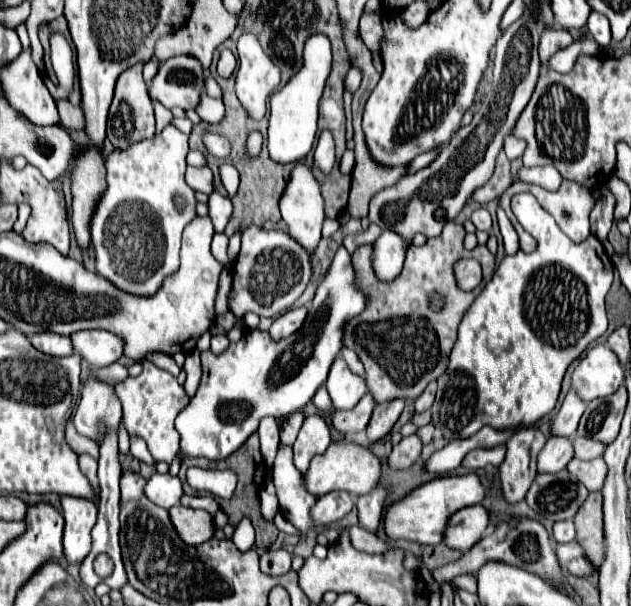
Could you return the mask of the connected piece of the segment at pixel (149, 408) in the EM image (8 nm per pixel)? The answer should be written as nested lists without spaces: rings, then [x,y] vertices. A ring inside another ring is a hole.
[[[143,359],[141,365],[143,365],[141,375],[129,377],[113,387],[123,405],[121,423],[127,429],[129,437],[145,439],[155,461],[171,463],[179,453],[179,433],[173,423],[175,423],[175,417],[179,415],[179,411],[189,403],[189,397],[185,395],[183,387],[177,383],[177,379],[171,373],[157,369],[147,359]]]

